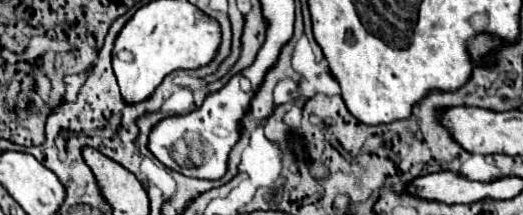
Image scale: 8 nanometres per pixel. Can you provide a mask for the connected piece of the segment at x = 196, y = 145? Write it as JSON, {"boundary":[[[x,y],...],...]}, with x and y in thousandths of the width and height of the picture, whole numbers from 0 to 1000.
{"boundary":[[[446,349],[434,395],[426,395],[419,423],[400,433],[388,488],[365,526],[354,535],[335,535],[335,544],[315,544],[308,553],[285,619],[285,702],[319,777],[319,730],[335,758],[335,795],[358,814],[358,823],[377,823],[377,833],[423,833],[426,805],[434,795],[434,721],[442,684],[457,647],[457,553],[476,498],[476,433],[461,423],[457,405],[457,349]]]}

